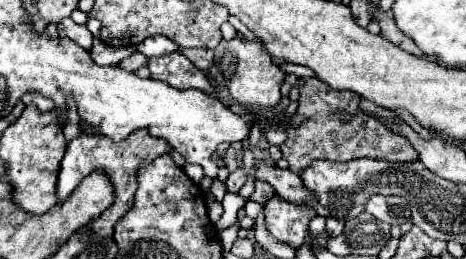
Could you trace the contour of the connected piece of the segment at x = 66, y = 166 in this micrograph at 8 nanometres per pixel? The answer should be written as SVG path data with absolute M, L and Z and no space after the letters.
M137 129L133 131L125 141L121 143L113 143L109 137L105 135L87 135L87 133L81 133L77 139L73 139L69 145L67 145L67 153L61 161L61 171L59 171L59 185L57 185L57 195L59 195L59 203L63 203L71 193L73 189L83 181L83 177L87 177L89 173L97 171L97 169L103 169L113 187L115 187L115 203L105 211L101 213L101 217L91 223L91 231L95 231L97 235L103 235L103 237L111 237L113 233L113 227L115 223L131 209L133 205L133 199L135 199L135 191L137 191L137 171L143 163L151 163L153 159L165 155L165 153L171 153L173 149L169 147L167 141L163 139L157 139L157 137L151 137L147 133L147 129Z

